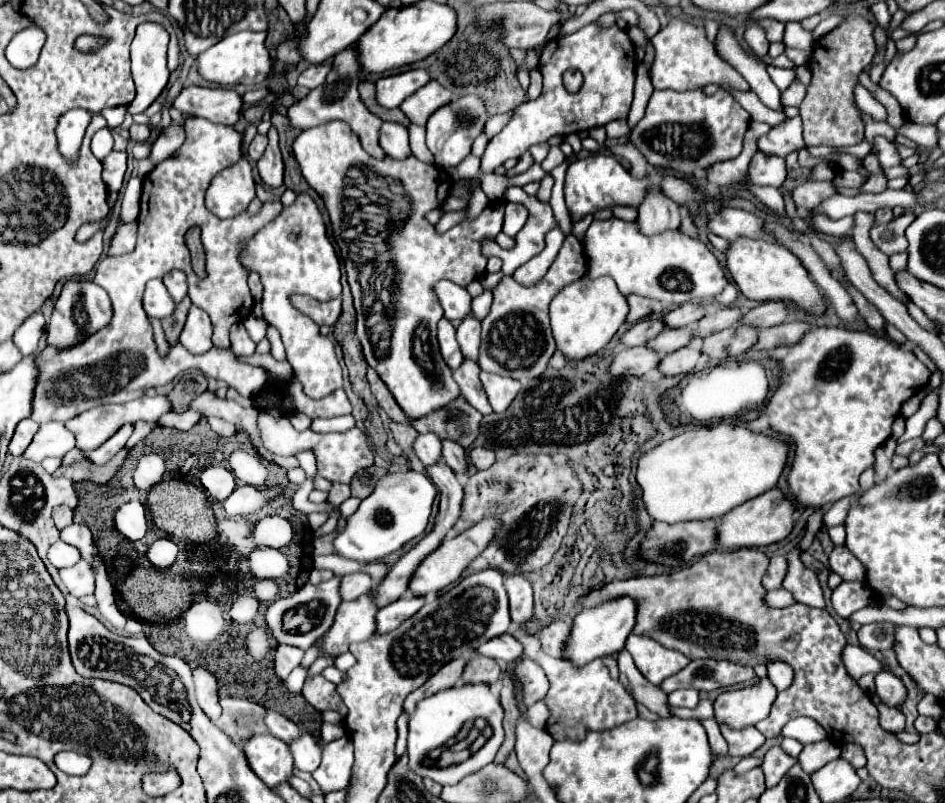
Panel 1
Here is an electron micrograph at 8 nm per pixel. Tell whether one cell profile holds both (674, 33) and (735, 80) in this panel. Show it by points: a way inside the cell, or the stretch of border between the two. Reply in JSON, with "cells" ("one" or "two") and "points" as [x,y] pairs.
{"cells":"one","points":[[703,54]]}

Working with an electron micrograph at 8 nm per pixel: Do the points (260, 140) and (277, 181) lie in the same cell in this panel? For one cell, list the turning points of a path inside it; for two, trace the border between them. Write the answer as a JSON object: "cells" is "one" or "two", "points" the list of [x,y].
{"cells":"two","points":[[254,164],[261,160],[261,157],[263,156],[265,149],[267,148],[268,137],[266,135]]}

